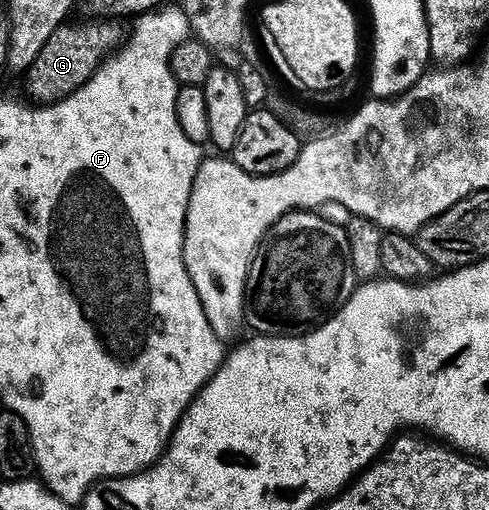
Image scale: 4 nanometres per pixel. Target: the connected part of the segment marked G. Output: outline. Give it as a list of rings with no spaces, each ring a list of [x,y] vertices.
[[[92,17],[92,31],[80,29],[76,33],[76,31],[69,31],[63,25],[60,26],[60,33],[52,33],[52,37],[46,42],[44,49],[40,49],[40,57],[36,57],[30,70],[25,72],[26,91],[30,94],[31,99],[29,102],[34,105],[49,105],[69,99],[70,96],[76,94],[114,53],[110,47],[112,31],[108,33],[106,29],[116,31],[118,23],[117,18],[108,17],[108,25],[102,25],[102,17]]]

